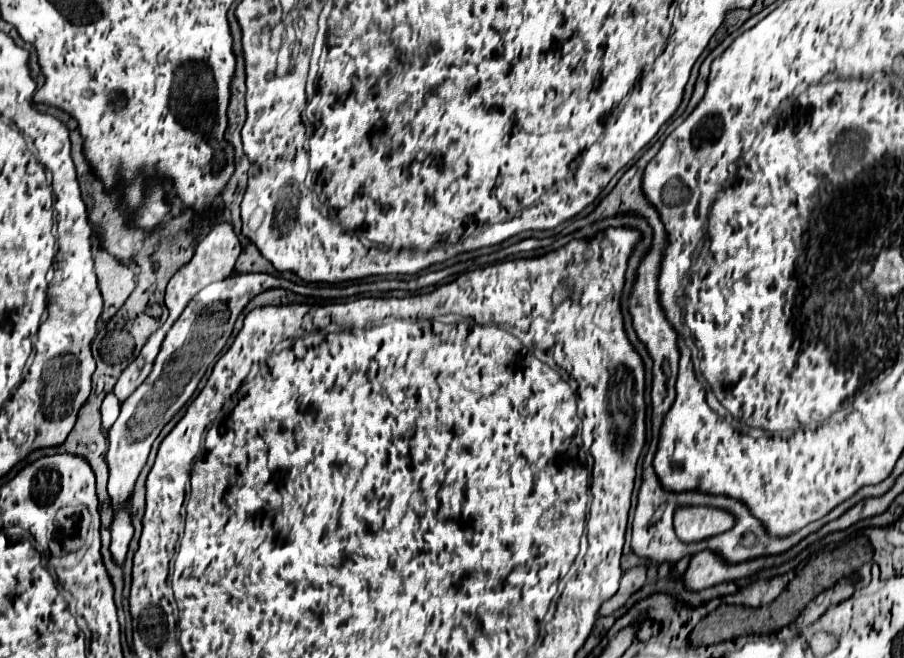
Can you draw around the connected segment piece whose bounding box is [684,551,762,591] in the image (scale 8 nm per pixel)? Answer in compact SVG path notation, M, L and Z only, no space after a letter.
M704 551L690 559L690 565L684 573L684 585L688 591L704 591L704 589L720 585L720 583L750 577L756 573L756 569L760 565L762 565L762 561L754 559L754 561L726 567L718 557L714 557L714 553Z

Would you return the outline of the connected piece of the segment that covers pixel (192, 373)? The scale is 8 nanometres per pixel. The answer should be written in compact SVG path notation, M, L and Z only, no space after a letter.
M244 273L244 275L230 275L224 281L204 287L184 309L178 321L168 331L162 349L156 357L154 369L148 379L122 403L120 417L108 431L108 495L112 501L114 515L126 505L134 493L134 483L146 465L150 447L162 427L184 407L184 403L196 391L200 379L204 377L206 369L216 361L220 351L224 349L228 337L232 335L234 323L240 311L248 305L250 299L260 295L268 289L288 289L292 283L286 279L268 275L268 273Z

